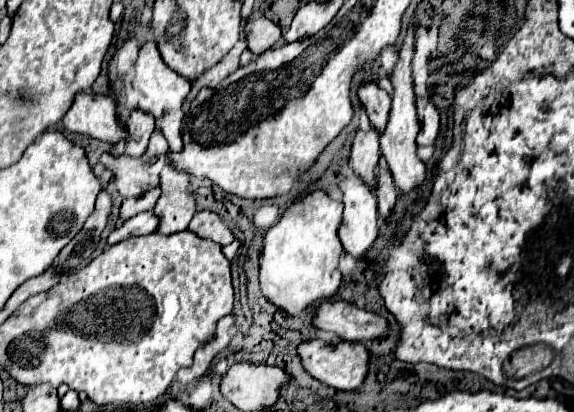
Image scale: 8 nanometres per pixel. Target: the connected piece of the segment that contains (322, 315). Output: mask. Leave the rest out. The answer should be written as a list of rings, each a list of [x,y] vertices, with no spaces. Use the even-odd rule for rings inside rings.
[[[348,302],[322,304],[322,308],[318,308],[314,324],[320,330],[334,332],[344,340],[352,340],[352,342],[378,340],[378,338],[384,338],[390,330],[390,324],[386,318]]]

